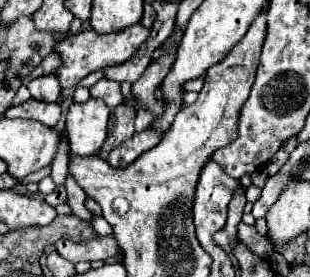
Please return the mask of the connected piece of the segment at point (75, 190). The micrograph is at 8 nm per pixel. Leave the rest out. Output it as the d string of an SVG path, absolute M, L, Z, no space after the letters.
M68 176L68 180L66 180L64 186L66 186L66 192L68 192L68 204L70 204L72 212L74 212L74 216L78 216L84 222L92 222L94 214L90 210L86 210L86 206L84 206L86 194L82 192L82 188L74 182L72 176Z

